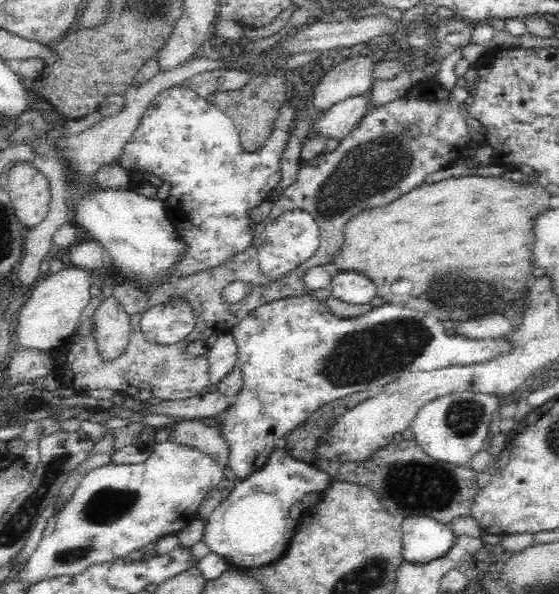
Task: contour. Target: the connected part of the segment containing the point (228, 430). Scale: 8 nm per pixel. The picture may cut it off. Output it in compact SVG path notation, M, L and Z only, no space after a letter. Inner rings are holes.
M310 295L285 297L254 308L231 330L237 347L236 366L241 371L241 388L229 406L216 418L221 439L227 443L228 466L239 480L258 472L274 451L273 442L286 438L316 410L354 392L381 388L404 372L429 372L461 364L475 364L505 350L503 339L471 340L447 334L442 322L427 310L405 305L383 304L365 314L339 318L329 314Z

